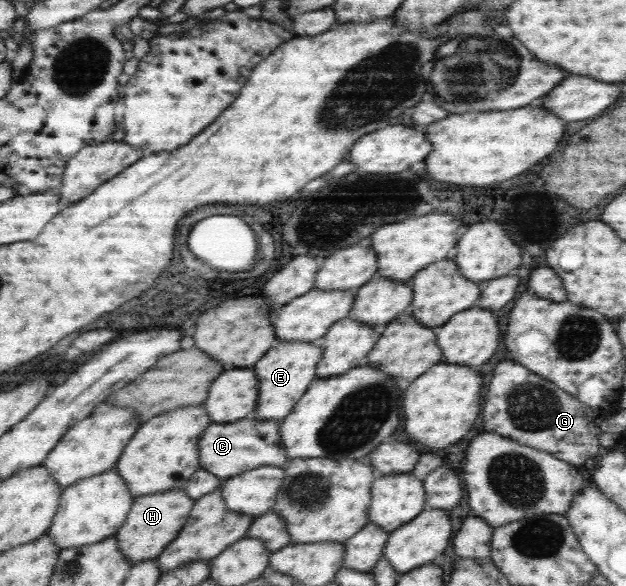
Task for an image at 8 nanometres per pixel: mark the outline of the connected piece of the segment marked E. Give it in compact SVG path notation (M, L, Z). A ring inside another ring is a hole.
M277 341L250 367L257 378L255 418L278 423L315 379L315 368L321 357L321 346L312 341Z

